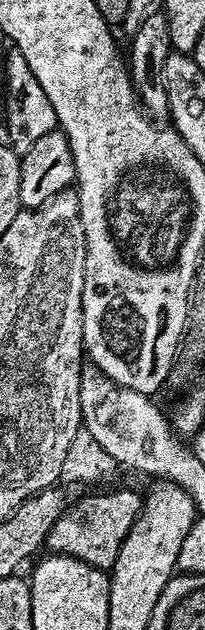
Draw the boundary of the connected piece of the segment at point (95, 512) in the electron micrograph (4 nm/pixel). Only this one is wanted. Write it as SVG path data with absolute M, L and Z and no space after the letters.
M98 491L95 495L86 495L83 499L76 500L75 503L73 500L64 514L58 518L56 525L52 525L45 546L55 555L67 555L93 567L113 568L120 545L124 545L124 537L128 537L132 525L142 512L142 501L143 496L134 491Z

